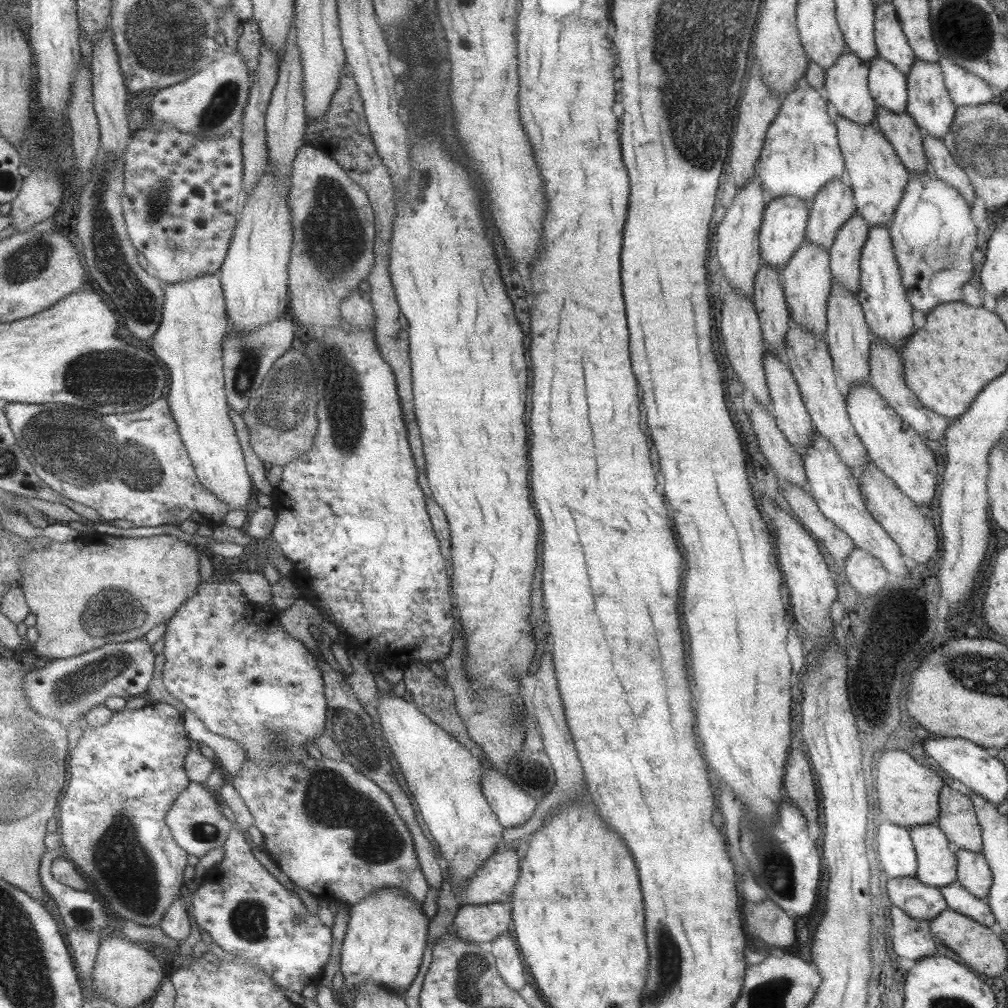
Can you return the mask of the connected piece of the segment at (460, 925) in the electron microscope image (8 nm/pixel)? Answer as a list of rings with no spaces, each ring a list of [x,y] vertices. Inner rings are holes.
[[[504,902],[463,905],[455,917],[454,925],[474,943],[500,939],[512,928],[515,914]]]

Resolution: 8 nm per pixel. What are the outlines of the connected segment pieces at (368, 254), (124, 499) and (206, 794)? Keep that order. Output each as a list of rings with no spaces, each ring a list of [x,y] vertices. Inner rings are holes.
[[[308,143],[300,149],[290,180],[290,200],[296,231],[291,264],[290,311],[294,318],[306,326],[310,334],[319,326],[328,332],[334,327],[342,327],[340,319],[346,318],[344,301],[354,291],[358,291],[362,282],[368,281],[375,270],[378,258],[376,211],[367,189],[358,184],[338,160],[312,144]]]
[[[170,398],[160,399],[138,412],[118,414],[96,414],[94,410],[64,403],[14,402],[5,409],[11,417],[12,428],[20,444],[33,461],[36,474],[59,494],[99,510],[106,522],[127,519],[136,527],[158,527],[180,526],[192,521],[215,529],[223,526],[226,516],[232,512],[230,505],[220,500],[199,479],[195,461],[192,461],[191,452],[184,442]]]
[[[192,781],[191,786],[176,801],[175,807],[168,812],[168,824],[171,824],[180,845],[199,858],[206,856],[214,848],[224,847],[234,830],[234,824],[220,810],[216,793],[206,784],[196,781]]]

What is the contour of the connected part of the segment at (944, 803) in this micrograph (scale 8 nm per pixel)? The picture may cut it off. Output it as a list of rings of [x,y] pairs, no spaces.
[[[947,783],[940,788],[939,803],[940,816],[936,824],[944,831],[952,846],[955,849],[961,848],[972,852],[982,852],[982,829],[980,828],[971,797],[952,789],[950,784]]]

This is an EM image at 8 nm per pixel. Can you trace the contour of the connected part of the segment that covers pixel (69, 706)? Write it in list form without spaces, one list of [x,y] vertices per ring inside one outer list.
[[[144,637],[123,643],[110,643],[72,658],[54,658],[52,662],[46,663],[46,666],[30,671],[24,687],[36,711],[47,717],[62,719],[69,729],[71,725],[78,726],[82,715],[86,715],[94,706],[105,704],[110,696],[121,696],[126,700],[131,697],[145,696],[154,682],[154,672],[156,672],[156,652],[154,652],[154,646]]]

